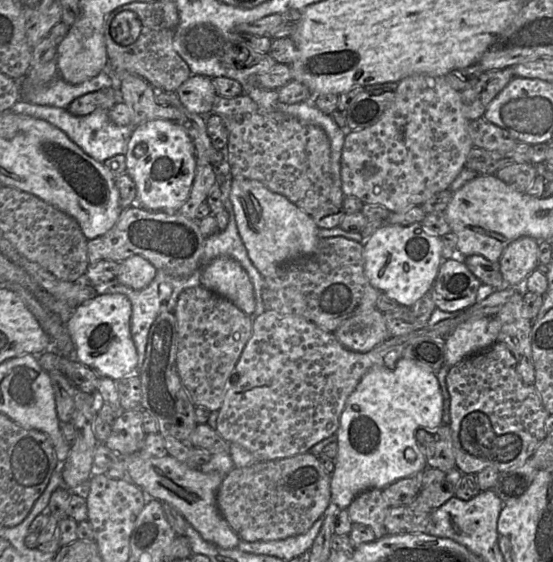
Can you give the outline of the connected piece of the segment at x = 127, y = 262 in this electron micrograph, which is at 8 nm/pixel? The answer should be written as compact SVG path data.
M139 255L130 256L119 262L119 264L116 280L136 290L148 286L157 273L157 268L147 259Z

